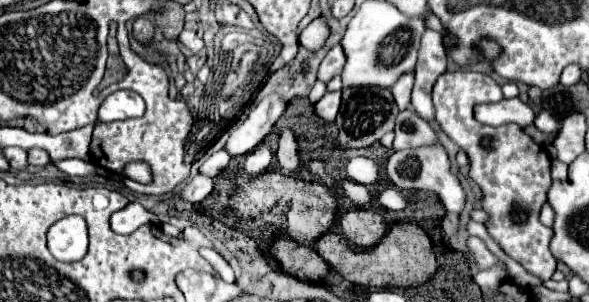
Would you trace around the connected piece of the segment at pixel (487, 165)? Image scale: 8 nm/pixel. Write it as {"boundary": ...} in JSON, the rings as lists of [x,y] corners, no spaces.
{"boundary":[[[457,69],[456,72],[446,72],[442,74],[434,84],[432,90],[432,100],[434,104],[435,116],[442,130],[462,148],[466,150],[470,158],[470,178],[480,186],[484,198],[482,198],[482,208],[490,214],[490,220],[486,222],[486,228],[490,236],[504,248],[504,252],[520,262],[528,272],[540,276],[542,280],[550,280],[550,276],[556,270],[556,258],[550,254],[550,238],[552,230],[542,226],[538,220],[540,208],[546,202],[546,192],[552,184],[550,178],[550,156],[546,154],[544,146],[536,144],[518,124],[504,124],[504,126],[486,126],[480,124],[474,118],[474,106],[476,100],[484,102],[498,102],[502,100],[502,90],[492,78],[490,72],[463,71]]]}

